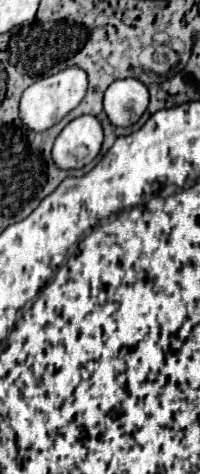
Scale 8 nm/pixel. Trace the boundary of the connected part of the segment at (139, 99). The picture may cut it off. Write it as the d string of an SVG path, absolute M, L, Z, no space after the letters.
M116 79L104 95L104 111L116 127L134 125L148 107L150 93L138 79Z

